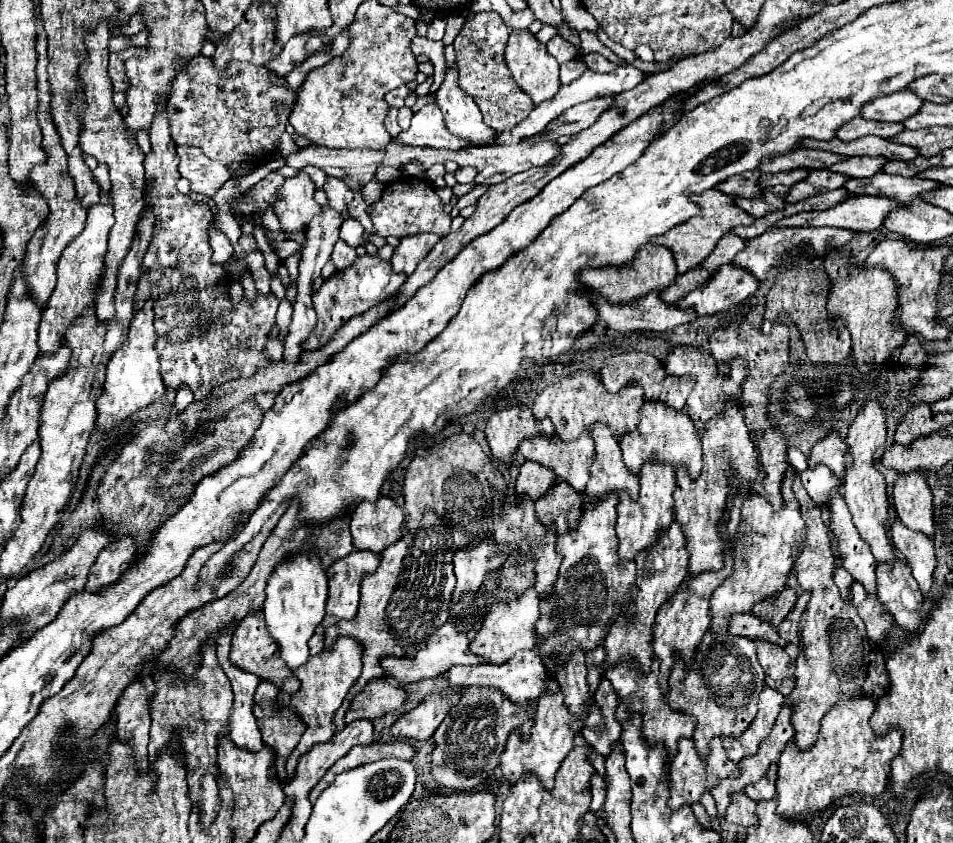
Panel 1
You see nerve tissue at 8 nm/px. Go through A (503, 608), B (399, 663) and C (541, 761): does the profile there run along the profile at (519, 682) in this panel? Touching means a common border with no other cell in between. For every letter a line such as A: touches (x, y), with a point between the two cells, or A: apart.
A: touches (512, 657)
B: touches (465, 665)
C: touches (541, 694)

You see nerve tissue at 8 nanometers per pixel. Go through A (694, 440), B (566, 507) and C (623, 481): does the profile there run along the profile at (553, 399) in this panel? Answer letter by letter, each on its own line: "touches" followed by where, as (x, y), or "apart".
A: touches (638, 420)
B: apart
C: touches (607, 427)

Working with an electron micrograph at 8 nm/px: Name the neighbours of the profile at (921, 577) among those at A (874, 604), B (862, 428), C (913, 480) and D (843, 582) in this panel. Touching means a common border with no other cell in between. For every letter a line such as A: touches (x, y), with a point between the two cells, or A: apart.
A: apart
B: touches (890, 540)
C: touches (913, 528)
D: apart

